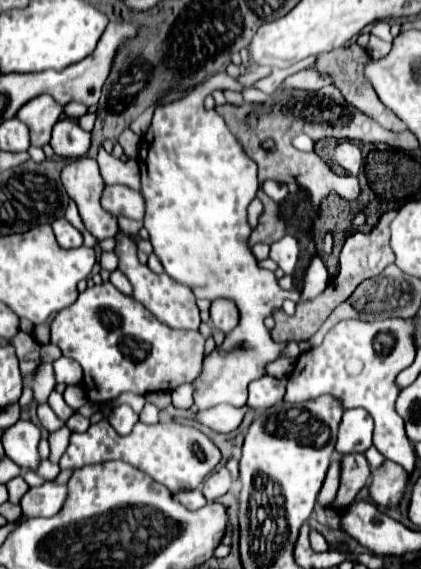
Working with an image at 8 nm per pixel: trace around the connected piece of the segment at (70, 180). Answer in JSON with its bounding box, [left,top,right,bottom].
[61,155,119,241]

